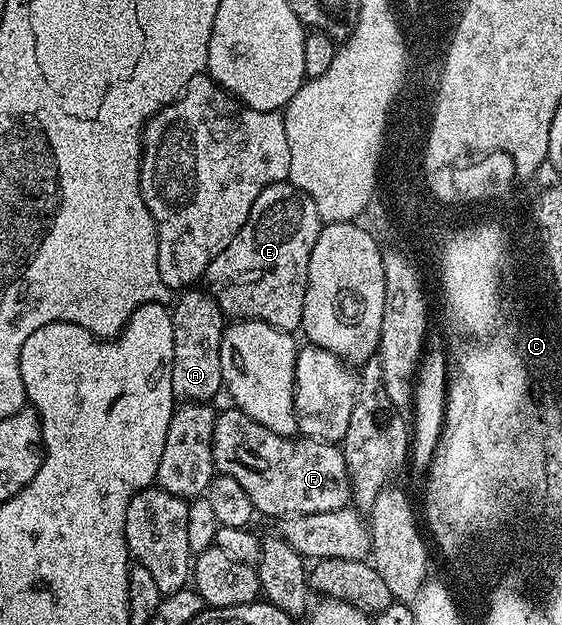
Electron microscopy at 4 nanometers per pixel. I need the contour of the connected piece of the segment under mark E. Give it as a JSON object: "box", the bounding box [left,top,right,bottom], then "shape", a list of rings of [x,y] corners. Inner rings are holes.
{"box":[204,182,323,333],"shape":[[[283,182],[268,186],[260,198],[252,202],[248,222],[244,222],[240,234],[236,234],[236,238],[232,238],[232,242],[228,242],[228,246],[224,246],[224,250],[220,250],[220,254],[216,254],[206,267],[204,284],[210,296],[227,317],[268,322],[289,333],[301,329],[304,294],[308,286],[308,262],[312,246],[316,246],[316,238],[323,227],[316,202],[312,202],[312,198],[308,198],[308,194],[301,192],[296,185]]]}

